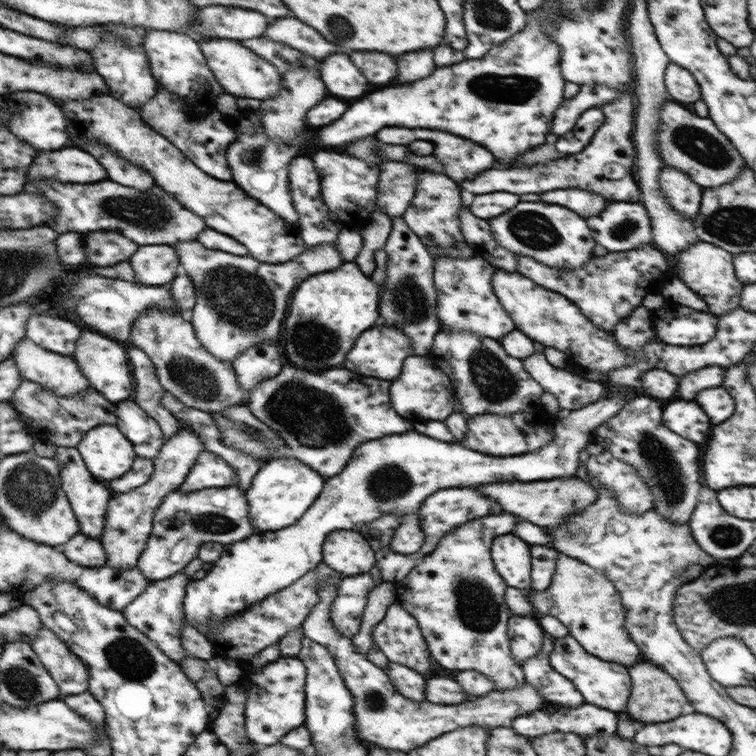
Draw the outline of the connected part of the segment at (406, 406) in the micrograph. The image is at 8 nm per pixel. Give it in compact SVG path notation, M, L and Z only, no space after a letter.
M414 355L405 358L402 372L394 378L390 386L392 408L411 423L421 421L445 421L458 406L455 386L428 356Z

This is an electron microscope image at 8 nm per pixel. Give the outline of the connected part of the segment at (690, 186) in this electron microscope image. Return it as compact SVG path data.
M666 166L662 170L661 190L669 204L683 216L693 219L699 212L704 188L696 185L684 172Z

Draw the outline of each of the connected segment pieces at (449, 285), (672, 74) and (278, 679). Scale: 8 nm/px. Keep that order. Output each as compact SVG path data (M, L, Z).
M478 256L434 258L434 286L438 294L436 315L441 325L440 332L474 332L478 336L500 341L516 329L516 324L494 294L494 271L496 268Z
M670 63L664 75L665 86L672 100L692 104L701 99L701 88L689 70Z
M282 657L256 671L247 666L242 676L242 684L250 686L247 702L244 704L245 730L255 743L270 746L281 742L290 730L305 724L305 681L307 671L296 657Z

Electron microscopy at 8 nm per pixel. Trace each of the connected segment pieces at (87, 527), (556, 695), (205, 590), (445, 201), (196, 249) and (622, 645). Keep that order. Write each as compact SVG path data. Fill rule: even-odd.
M58 448L56 456L66 470L66 490L74 498L74 510L82 518L82 534L100 541L104 534L109 502L114 497L99 479L92 478L76 448Z
M545 633L544 644L533 658L520 664L525 681L537 687L548 704L576 707L584 703L582 694L574 687L569 678L564 678L550 665L556 638Z
M610 389L602 400L563 413L557 421L551 421L554 430L552 443L538 452L514 458L490 458L461 443L442 442L416 430L393 434L382 438L382 442L362 442L354 448L352 459L343 472L326 479L320 496L296 523L224 545L224 552L212 564L210 571L202 579L192 579L187 584L183 600L185 620L198 632L210 636L212 626L218 628L224 620L248 610L252 604L276 594L314 570L323 562L323 544L330 532L359 532L364 524L384 514L394 514L397 519L390 550L400 554L420 551L424 531L418 521L418 510L422 502L437 490L494 482L534 482L574 477L580 466L580 450L587 447L592 440L591 435L633 397L634 394Z
M418 170L418 179L413 205L405 211L402 218L417 234L424 247L452 249L457 243L463 242L462 238L464 238L460 230L460 210L462 210L460 190L456 182L444 174L430 174L430 172Z
M197 241L177 243L172 246L180 259L181 272L192 279L192 285L196 289L196 302L191 309L191 324L196 338L214 357L231 363L240 353L246 351L246 348L250 348L262 340L274 340L278 336L284 314L289 307L288 300L292 298L292 293L304 279L322 271L337 269L344 263L335 244L312 247L310 250L302 252L302 256L298 256L294 262L286 262L286 264L266 264L266 261L258 262L254 257L211 250L202 246L201 243L198 244Z
M559 553L556 559L556 572L552 577L549 588L542 592L532 590L528 594L537 615L552 615L568 628L582 648L589 654L606 662L614 662L630 668L642 660L641 650L630 639L626 631L626 609L620 601L620 593L614 583L599 573L594 567Z

